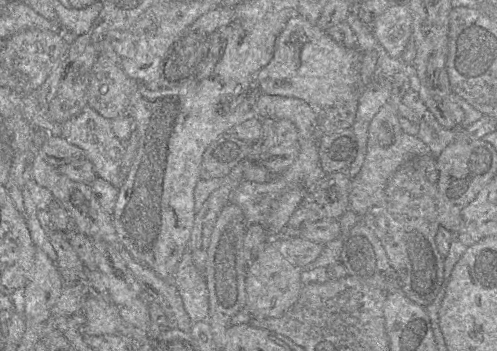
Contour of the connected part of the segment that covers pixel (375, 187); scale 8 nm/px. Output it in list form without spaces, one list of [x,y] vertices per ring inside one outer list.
[[[390,102],[385,103],[370,123],[366,157],[360,172],[351,181],[349,209],[363,218],[381,200],[389,178],[401,165],[416,156],[428,154],[431,154],[429,147],[417,135],[413,136],[404,132],[396,109]]]

